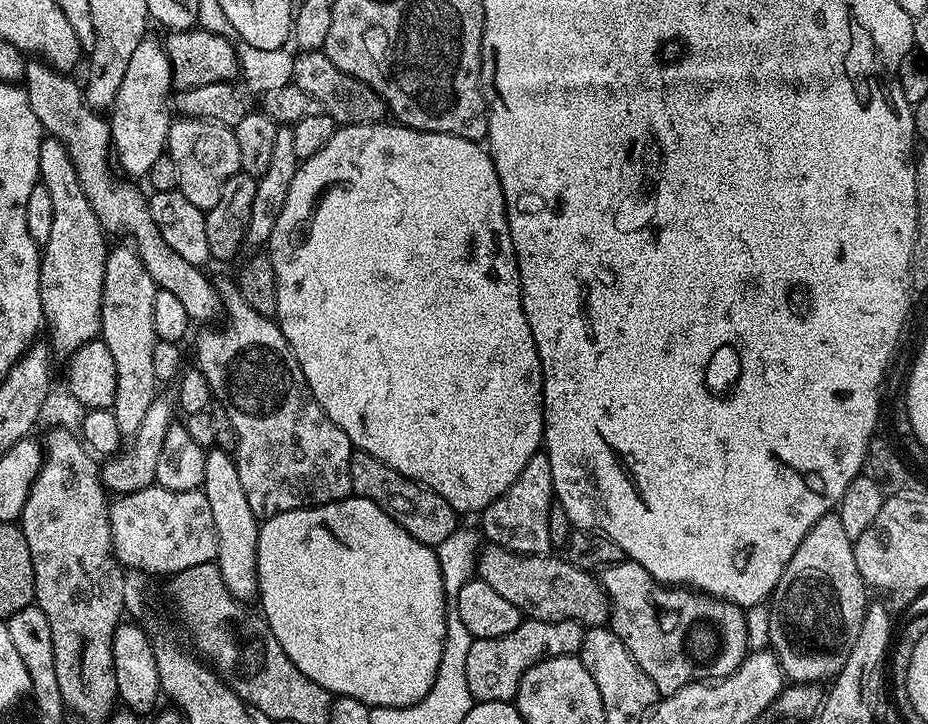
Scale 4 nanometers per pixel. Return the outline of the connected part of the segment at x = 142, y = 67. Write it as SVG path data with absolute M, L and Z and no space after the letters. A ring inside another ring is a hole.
M152 38L138 42L138 50L134 50L134 54L130 58L130 66L126 66L126 74L122 77L122 86L118 86L118 98L114 98L108 120L108 125L112 131L114 160L119 171L125 172L125 174L123 173L125 177L147 177L150 166L154 166L154 162L159 156L165 155L168 146L168 131L173 121L173 117L168 116L168 108L170 112L169 97L173 95L173 92L172 67L170 66L170 58L164 53L163 43L159 39L152 40Z

